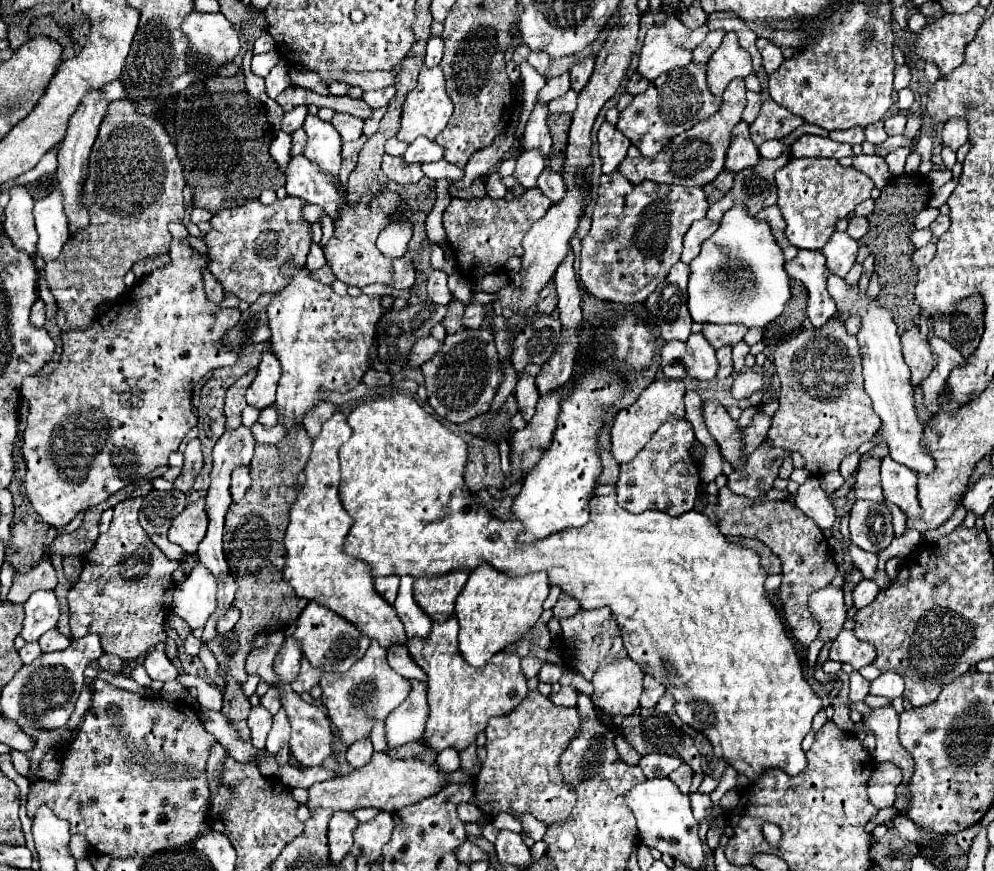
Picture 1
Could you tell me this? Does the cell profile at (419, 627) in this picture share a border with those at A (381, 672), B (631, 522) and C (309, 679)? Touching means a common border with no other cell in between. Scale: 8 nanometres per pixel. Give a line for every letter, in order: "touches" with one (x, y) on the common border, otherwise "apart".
A: apart
B: touches (409, 575)
C: apart

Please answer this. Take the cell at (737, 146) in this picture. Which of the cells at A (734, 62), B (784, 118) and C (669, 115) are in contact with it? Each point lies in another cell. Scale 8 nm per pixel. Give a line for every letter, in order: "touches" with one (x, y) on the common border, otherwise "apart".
A: apart
B: touches (751, 138)
C: apart

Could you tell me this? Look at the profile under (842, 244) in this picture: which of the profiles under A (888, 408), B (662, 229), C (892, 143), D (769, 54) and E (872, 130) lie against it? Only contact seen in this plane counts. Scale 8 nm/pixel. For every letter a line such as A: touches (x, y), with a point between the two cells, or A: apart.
A: touches (836, 273)
B: apart
C: apart
D: apart
E: apart

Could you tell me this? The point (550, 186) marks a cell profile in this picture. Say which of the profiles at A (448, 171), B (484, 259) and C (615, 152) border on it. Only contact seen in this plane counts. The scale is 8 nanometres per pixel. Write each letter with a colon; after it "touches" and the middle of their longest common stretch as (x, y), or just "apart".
A: apart
B: touches (544, 195)
C: apart

